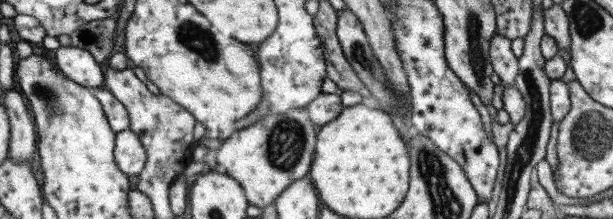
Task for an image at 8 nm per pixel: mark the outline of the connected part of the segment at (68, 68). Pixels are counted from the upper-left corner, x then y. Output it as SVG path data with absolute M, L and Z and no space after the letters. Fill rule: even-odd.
M59 46L54 50L54 61L64 77L85 88L98 88L103 85L103 74L99 63L79 47Z

